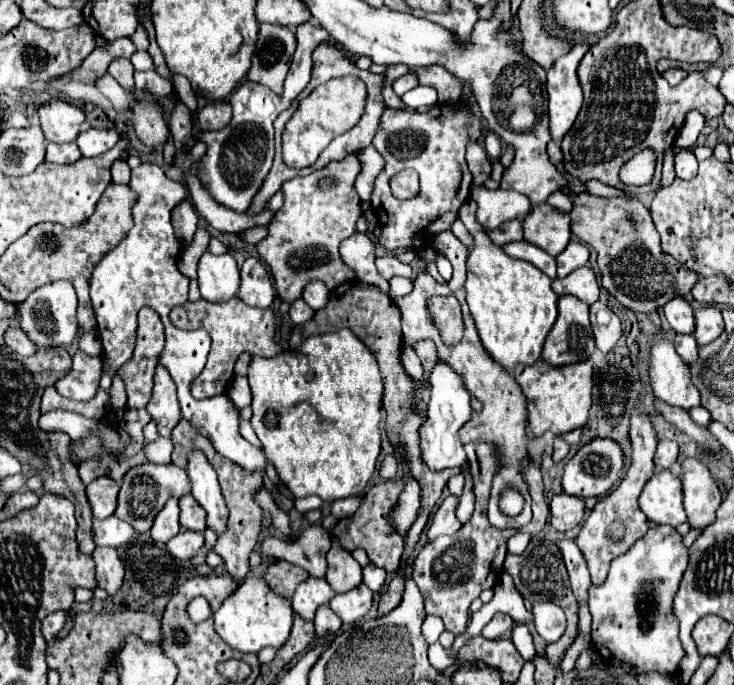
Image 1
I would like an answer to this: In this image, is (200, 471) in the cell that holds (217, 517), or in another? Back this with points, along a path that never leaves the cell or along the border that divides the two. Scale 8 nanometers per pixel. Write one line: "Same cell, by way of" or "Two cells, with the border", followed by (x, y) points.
Same cell, by way of (211, 492)

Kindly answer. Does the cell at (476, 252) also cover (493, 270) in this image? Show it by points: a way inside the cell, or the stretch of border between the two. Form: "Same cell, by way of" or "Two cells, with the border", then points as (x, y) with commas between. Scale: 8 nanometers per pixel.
Same cell, by way of (485, 260)

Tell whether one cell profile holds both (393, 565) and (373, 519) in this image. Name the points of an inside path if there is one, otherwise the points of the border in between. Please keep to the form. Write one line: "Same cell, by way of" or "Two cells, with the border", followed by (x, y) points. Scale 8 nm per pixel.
Same cell, by way of (376, 543)

